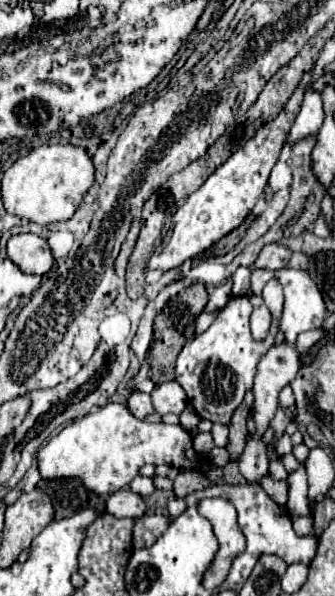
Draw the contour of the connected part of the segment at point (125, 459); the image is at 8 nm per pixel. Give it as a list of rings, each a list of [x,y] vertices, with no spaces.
[[[110,403],[64,427],[38,451],[38,469],[42,479],[78,479],[98,497],[108,497],[128,487],[146,463],[170,463],[176,469],[198,469],[198,453],[192,447],[192,435],[180,425],[140,421],[120,403]]]

